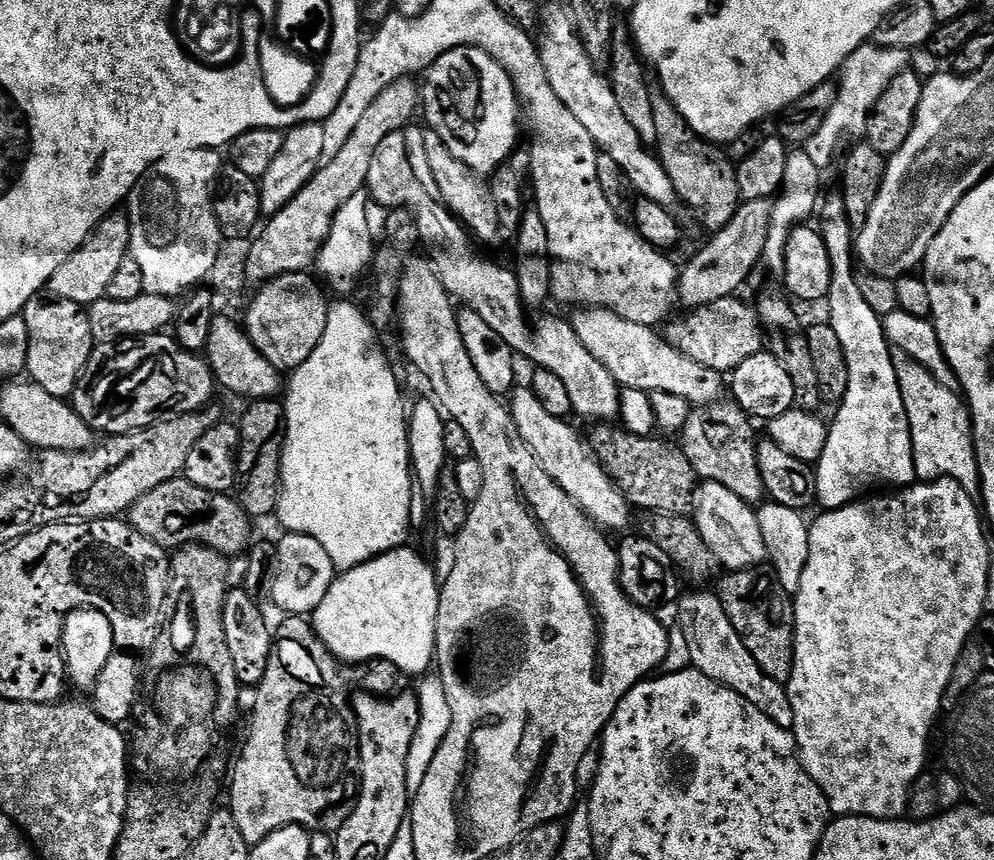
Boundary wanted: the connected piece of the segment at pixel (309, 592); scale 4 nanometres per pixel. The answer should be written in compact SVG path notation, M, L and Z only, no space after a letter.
M294 532L281 537L280 542L275 545L271 563L272 600L281 608L281 613L307 617L315 612L322 598L326 598L326 590L330 590L332 585L334 569L330 554L326 554L322 542L314 542L314 538L309 536Z

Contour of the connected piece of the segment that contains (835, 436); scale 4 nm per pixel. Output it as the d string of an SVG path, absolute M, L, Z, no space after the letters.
M827 196L823 197L818 212L818 231L826 242L832 267L826 320L834 334L838 334L848 371L846 394L835 409L836 417L828 424L826 450L822 450L822 458L814 466L816 504L821 509L831 510L854 504L877 490L909 487L917 483L917 479L910 422L898 386L894 352L884 336L882 317L866 306L857 273L852 273L854 229L848 221L844 197Z

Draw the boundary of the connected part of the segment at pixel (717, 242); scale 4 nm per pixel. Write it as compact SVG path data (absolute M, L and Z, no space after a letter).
M772 200L743 201L728 225L715 233L709 239L712 241L685 268L679 269L678 300L685 304L685 309L695 310L739 293L736 291L747 282L756 263L759 265L764 257L772 206Z

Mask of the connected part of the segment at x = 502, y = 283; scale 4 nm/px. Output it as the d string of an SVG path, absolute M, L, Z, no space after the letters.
M403 132L390 134L378 146L378 151L370 162L370 174L368 175L366 189L369 197L375 203L377 200L384 207L384 210L407 208L414 213L419 239L423 243L424 240L428 243L428 248L432 251L430 263L436 269L438 278L449 296L452 297L453 301L459 302L474 314L478 314L478 318L482 318L482 322L486 322L486 326L490 326L490 330L494 330L494 334L498 334L498 338L502 338L502 342L506 342L506 346L510 346L513 352L519 354L523 359L525 356L526 359L533 360L537 369L554 374L566 386L572 403L572 412L576 416L578 414L584 420L596 420L592 422L612 422L608 420L615 421L617 419L620 410L621 389L611 376L610 371L606 370L584 348L567 319L559 320L556 316L544 316L537 322L536 328L531 328L528 325L528 320L524 317L526 309L520 297L515 271L511 267L499 268L498 265L491 264L490 261L482 260L476 256L475 250L468 242L468 240L470 241L469 233L455 219L450 218L449 213L437 201L429 200L422 190L422 186L418 186L418 178L414 178L414 169L410 167L410 157L406 155L406 138Z

